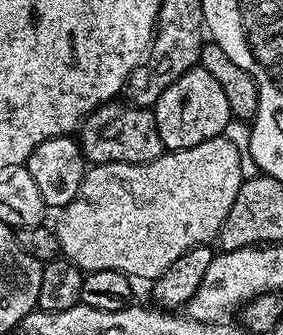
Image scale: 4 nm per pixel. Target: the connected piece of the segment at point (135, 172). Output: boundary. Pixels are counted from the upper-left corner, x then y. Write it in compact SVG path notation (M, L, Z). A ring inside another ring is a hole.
M224 136L196 143L196 147L171 149L144 163L91 164L76 199L57 214L56 232L61 256L86 273L115 269L131 279L157 279L184 255L184 251L217 238L224 219L228 219L228 211L232 211L236 191L240 191L242 182L240 151Z

